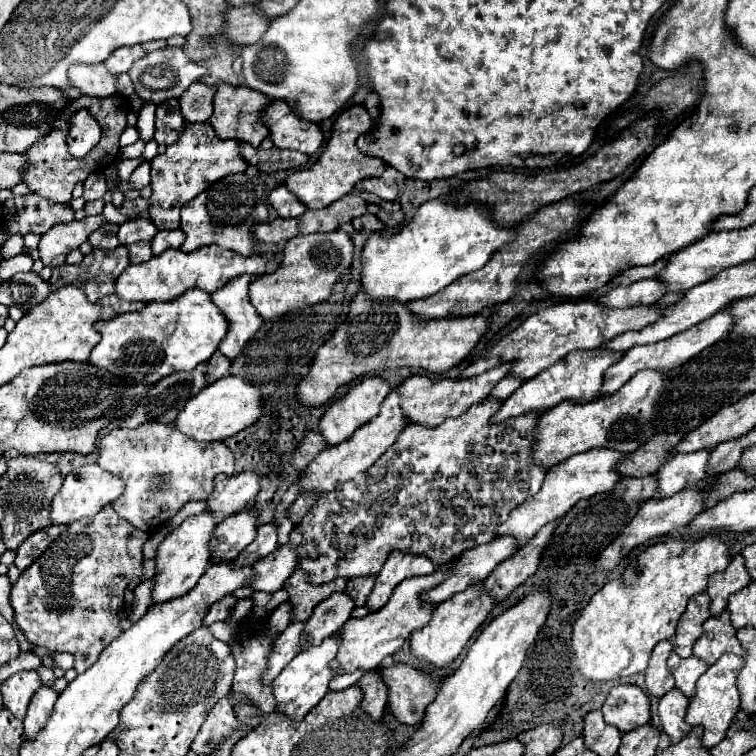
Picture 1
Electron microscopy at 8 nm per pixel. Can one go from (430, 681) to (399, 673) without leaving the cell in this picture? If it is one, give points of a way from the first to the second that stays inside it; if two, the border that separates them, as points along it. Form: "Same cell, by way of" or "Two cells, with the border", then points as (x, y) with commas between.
Same cell, by way of (415, 677)

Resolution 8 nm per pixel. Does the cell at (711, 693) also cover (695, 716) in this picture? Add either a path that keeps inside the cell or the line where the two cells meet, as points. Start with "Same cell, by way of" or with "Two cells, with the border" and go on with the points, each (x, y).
Same cell, by way of (703, 705)

